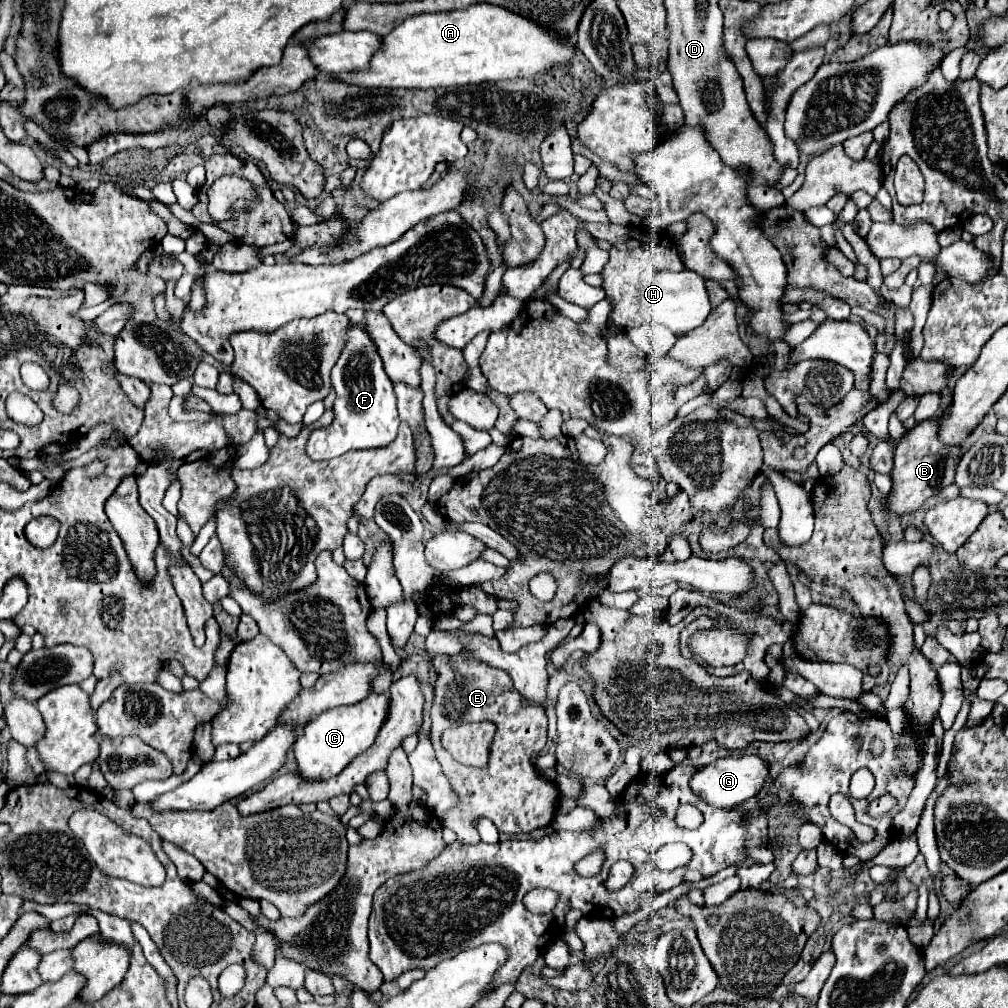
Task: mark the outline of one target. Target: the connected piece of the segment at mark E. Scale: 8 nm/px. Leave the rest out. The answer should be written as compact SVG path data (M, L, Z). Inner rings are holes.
M436 655L432 663L438 671L438 681L432 705L430 739L444 775L448 777L452 789L460 795L458 811L446 811L440 815L442 825L452 829L458 835L458 841L466 844L480 841L472 825L474 817L478 815L488 817L502 833L530 833L538 827L546 827L556 813L558 791L554 783L546 781L534 771L532 763L546 745L544 709L524 703L506 671L464 657L448 655ZM472 721L492 721L498 727L490 746L488 765L482 769L466 767L454 761L454 757L440 745L442 731L452 725L464 725Z

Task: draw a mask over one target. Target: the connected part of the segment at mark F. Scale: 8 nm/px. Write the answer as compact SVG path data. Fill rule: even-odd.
M352 325L348 331L348 343L342 349L332 373L332 389L336 391L334 401L334 421L328 429L312 431L306 451L312 459L332 459L344 451L352 449L380 449L390 445L398 435L398 411L392 383L382 367L374 343L362 329L362 325Z

